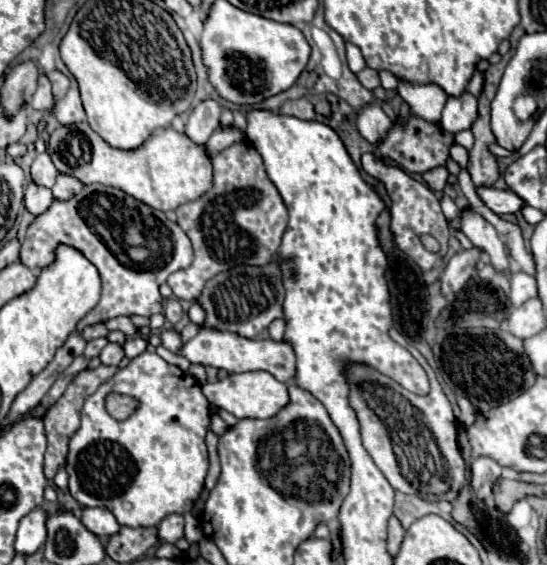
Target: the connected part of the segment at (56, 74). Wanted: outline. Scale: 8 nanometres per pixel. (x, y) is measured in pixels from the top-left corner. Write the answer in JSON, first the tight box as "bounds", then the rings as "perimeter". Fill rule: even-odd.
{"bounds":[46,70,70,100],"perimeter":[[[50,70],[46,72],[48,80],[52,82],[52,92],[56,96],[56,100],[60,100],[66,92],[68,92],[68,86],[70,86],[70,80],[60,72],[60,70]]]}

